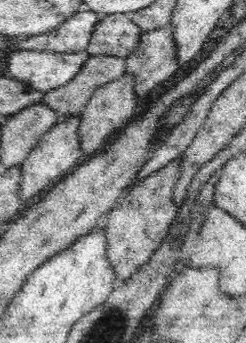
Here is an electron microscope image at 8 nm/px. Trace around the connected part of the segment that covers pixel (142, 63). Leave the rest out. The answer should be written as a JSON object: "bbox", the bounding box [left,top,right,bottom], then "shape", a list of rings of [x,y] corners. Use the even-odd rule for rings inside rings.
{"bbox":[126,23,180,99],"shape":[[[170,23],[167,27],[161,27],[161,29],[142,32],[141,41],[139,41],[137,49],[126,58],[126,73],[134,75],[134,92],[138,99],[147,97],[151,89],[159,87],[159,85],[161,85],[165,79],[169,79],[180,66],[180,63],[176,60],[174,33]]]}

